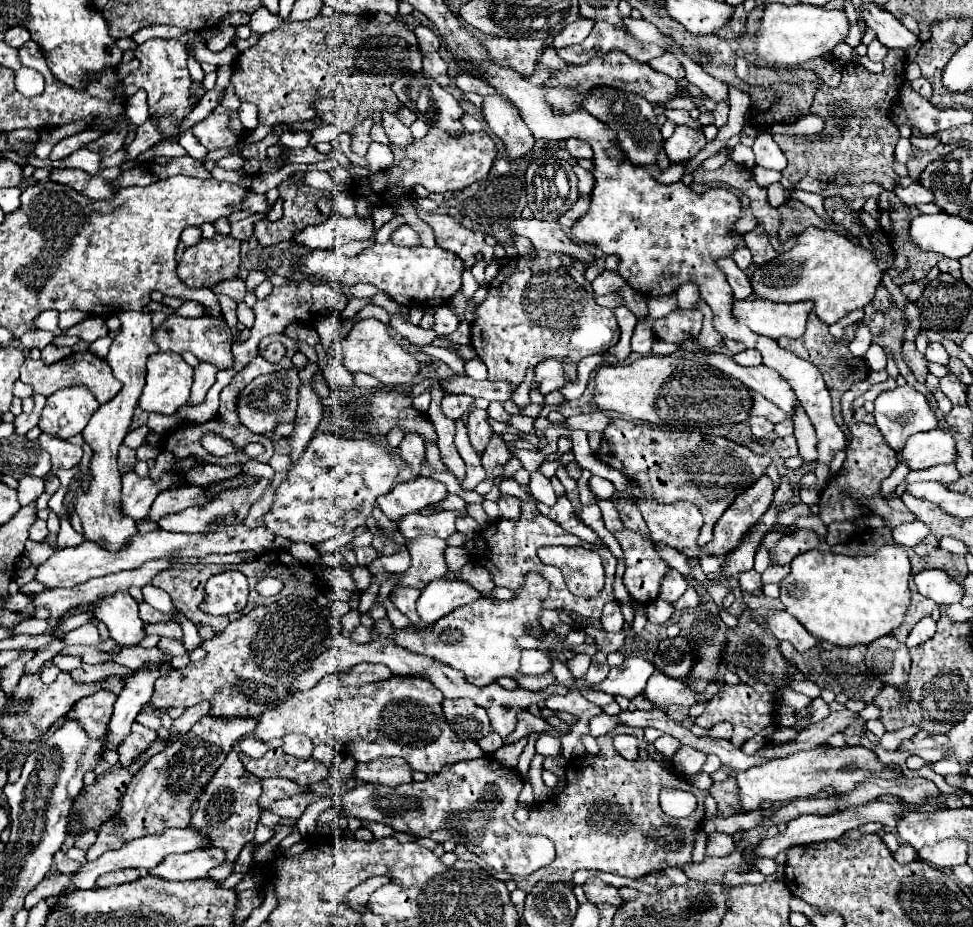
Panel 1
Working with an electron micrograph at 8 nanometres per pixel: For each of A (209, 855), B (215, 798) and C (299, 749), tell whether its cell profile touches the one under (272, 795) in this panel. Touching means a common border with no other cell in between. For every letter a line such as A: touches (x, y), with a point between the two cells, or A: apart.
A: apart
B: touches (260, 795)
C: apart

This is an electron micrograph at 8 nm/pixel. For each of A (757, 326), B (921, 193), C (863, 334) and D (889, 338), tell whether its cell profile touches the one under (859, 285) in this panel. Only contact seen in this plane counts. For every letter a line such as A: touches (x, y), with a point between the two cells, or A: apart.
A: touches (785, 302)
B: apart
C: apart
D: touches (873, 296)

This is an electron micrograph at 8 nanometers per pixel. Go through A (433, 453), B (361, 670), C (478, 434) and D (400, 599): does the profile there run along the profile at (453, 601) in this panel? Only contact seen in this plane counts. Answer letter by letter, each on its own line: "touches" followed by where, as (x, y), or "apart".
A: apart
B: apart
C: apart
D: touches (415, 609)

